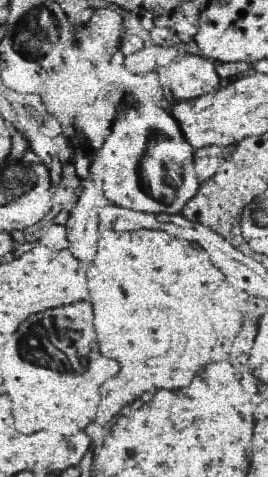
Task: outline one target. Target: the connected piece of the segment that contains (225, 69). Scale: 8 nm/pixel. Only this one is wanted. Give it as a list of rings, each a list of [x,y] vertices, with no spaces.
[[[218,63],[218,73],[222,77],[236,77],[250,71],[250,63]]]

